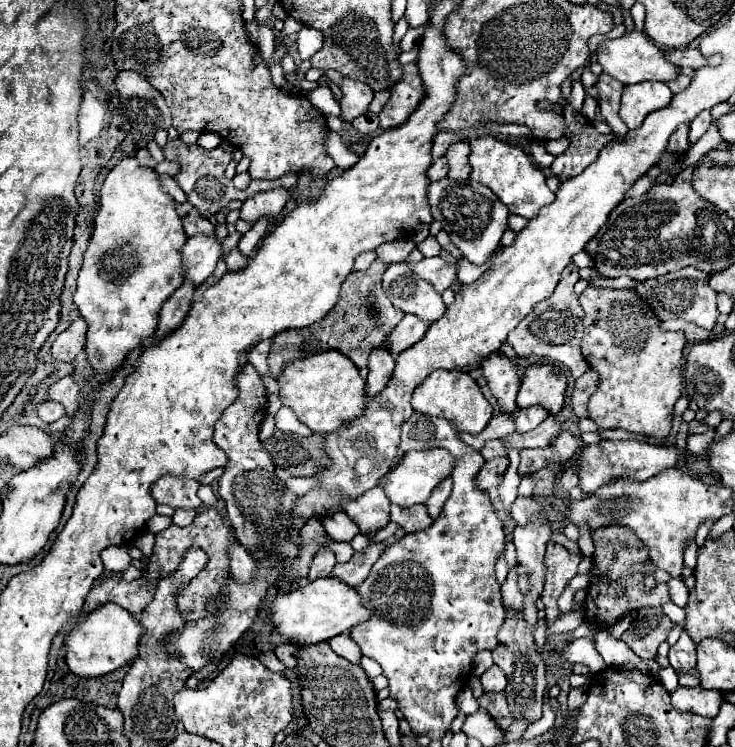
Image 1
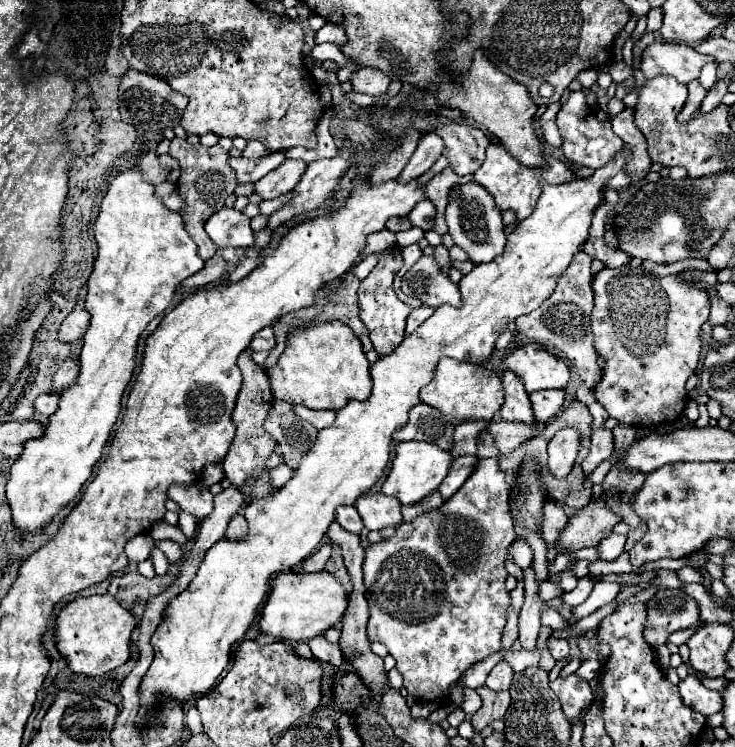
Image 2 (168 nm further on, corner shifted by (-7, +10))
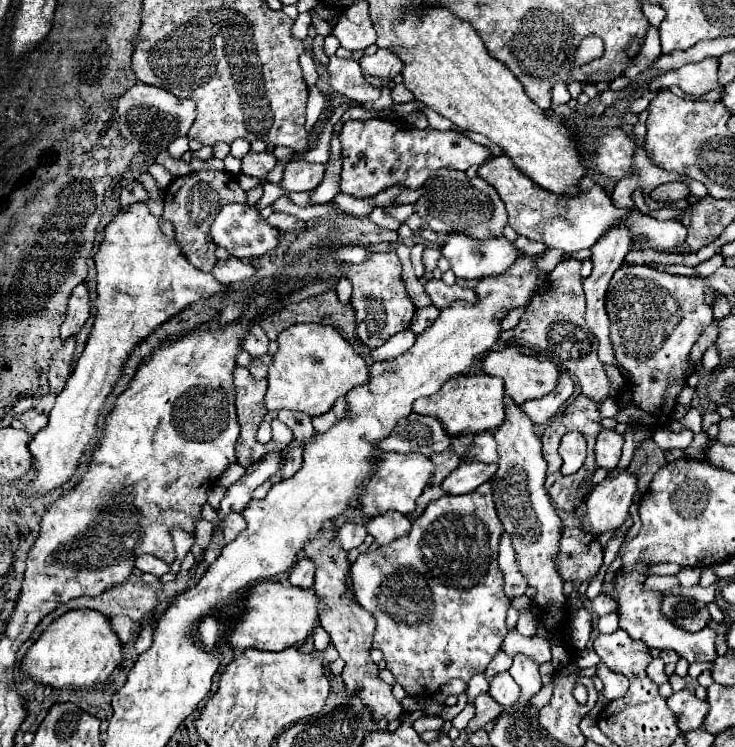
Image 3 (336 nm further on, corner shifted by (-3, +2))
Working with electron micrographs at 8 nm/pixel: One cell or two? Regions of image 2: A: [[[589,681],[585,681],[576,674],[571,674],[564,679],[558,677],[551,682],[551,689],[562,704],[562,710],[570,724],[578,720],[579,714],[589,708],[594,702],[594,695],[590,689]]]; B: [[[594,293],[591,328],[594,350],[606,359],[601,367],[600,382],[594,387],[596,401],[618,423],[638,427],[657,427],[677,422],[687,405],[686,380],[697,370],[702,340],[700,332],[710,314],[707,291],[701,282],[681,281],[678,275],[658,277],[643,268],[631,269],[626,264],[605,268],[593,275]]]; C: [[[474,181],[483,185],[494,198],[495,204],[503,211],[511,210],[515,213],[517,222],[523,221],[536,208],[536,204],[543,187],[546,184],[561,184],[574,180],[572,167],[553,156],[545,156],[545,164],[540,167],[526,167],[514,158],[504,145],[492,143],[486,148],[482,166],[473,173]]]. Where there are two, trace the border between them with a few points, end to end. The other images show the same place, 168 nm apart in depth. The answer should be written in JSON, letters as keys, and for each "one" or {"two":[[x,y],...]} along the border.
{"A":"one","B":"one","C":"one"}

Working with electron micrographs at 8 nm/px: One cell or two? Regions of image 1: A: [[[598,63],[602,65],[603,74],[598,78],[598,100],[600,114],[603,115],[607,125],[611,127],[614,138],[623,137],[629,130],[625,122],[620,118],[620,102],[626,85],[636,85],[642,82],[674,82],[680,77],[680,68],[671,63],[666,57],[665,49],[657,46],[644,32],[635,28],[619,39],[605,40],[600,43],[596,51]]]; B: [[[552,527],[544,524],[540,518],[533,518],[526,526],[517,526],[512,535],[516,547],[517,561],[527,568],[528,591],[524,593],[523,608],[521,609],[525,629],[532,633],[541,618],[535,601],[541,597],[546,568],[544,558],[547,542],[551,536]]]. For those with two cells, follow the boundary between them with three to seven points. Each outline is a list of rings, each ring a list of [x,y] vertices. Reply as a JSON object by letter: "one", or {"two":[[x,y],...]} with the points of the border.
{"A":{"two":[[603,74],[606,73],[625,85]]},"B":"one"}

